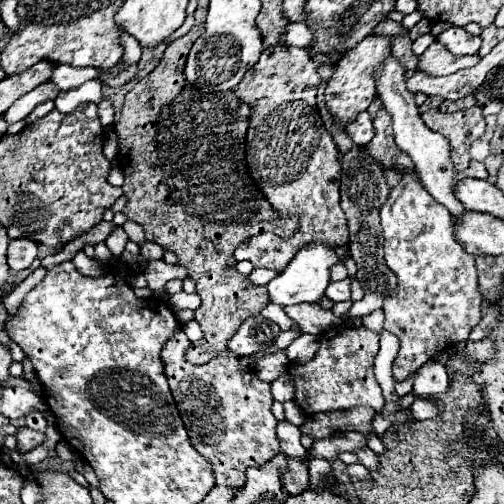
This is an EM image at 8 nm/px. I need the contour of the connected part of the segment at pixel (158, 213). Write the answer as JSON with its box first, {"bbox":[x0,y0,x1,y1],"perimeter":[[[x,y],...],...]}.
{"bbox":[115,56,299,364],"perimeter":[[[163,56],[159,66],[137,82],[137,86],[125,96],[121,118],[115,124],[119,140],[117,162],[125,172],[123,192],[127,196],[127,204],[123,214],[143,226],[149,242],[159,244],[163,250],[169,250],[179,258],[179,264],[187,268],[189,278],[197,284],[197,294],[201,296],[195,320],[203,330],[203,338],[187,350],[187,360],[191,364],[205,364],[215,358],[219,350],[227,348],[227,340],[239,330],[239,324],[243,324],[249,316],[261,314],[261,310],[269,304],[267,286],[257,286],[235,270],[235,248],[263,230],[271,230],[281,238],[291,238],[299,230],[299,218],[279,214],[263,196],[257,182],[249,176],[245,160],[249,118],[251,106],[237,98],[233,90],[195,92],[195,88],[191,88],[187,78],[179,76],[179,72],[171,72],[171,76],[167,76],[167,56]]]}

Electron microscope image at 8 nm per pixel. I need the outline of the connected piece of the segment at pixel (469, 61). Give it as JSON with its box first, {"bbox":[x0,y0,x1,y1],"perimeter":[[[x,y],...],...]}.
{"bbox":[417,40,479,76],"perimeter":[[[435,40],[421,56],[417,70],[427,72],[429,76],[447,76],[463,68],[471,68],[475,62],[479,62],[479,56],[451,56],[451,52],[443,50],[443,46]]]}

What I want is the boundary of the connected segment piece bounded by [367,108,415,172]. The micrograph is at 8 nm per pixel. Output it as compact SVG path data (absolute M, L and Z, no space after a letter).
M383 108L375 116L375 136L371 144L367 144L371 156L383 166L397 172L411 172L415 168L413 160L397 148L391 132L391 114Z

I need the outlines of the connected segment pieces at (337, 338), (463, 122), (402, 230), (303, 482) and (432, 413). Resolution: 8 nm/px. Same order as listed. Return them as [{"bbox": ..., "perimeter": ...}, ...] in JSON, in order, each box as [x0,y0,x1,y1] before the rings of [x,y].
[{"bbox":[289,326,385,416],"perimeter":[[[333,326],[319,336],[319,350],[315,358],[307,364],[289,366],[295,382],[295,402],[311,416],[317,412],[349,410],[355,406],[371,406],[377,412],[383,408],[385,400],[381,386],[373,374],[373,360],[379,352],[379,332],[367,328],[347,328]]]},{"bbox":[423,106,485,170],"perimeter":[[[479,106],[469,110],[443,114],[439,110],[429,110],[423,114],[423,122],[433,132],[443,134],[451,146],[451,160],[455,170],[465,170],[469,166],[469,146],[485,132],[485,120]]]},{"bbox":[381,174,483,382],"perimeter":[[[405,174],[401,182],[391,190],[387,204],[381,208],[381,226],[385,236],[385,262],[397,276],[395,292],[387,296],[383,302],[383,312],[385,312],[383,330],[399,338],[401,348],[399,356],[393,362],[393,378],[395,382],[403,382],[411,374],[415,374],[425,362],[433,360],[435,354],[447,350],[445,346],[469,340],[471,330],[483,318],[481,314],[483,298],[477,288],[475,258],[469,252],[465,252],[461,244],[453,240],[453,228],[455,228],[453,216],[423,188],[423,184],[413,174]]]},{"bbox":[283,460,309,496],"perimeter":[[[289,460],[289,468],[287,468],[285,476],[283,476],[283,484],[285,484],[285,488],[287,488],[287,492],[291,496],[303,492],[309,486],[307,464],[303,464],[299,460]]]},{"bbox":[409,398,437,420],"perimeter":[[[415,398],[415,402],[409,408],[411,418],[413,420],[429,420],[437,416],[437,408],[433,400],[425,400],[425,398]]]}]

